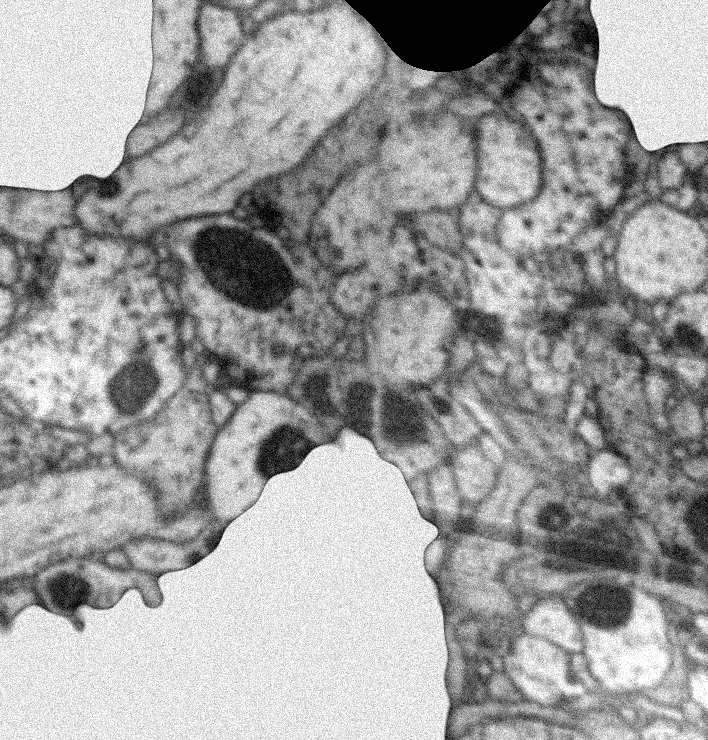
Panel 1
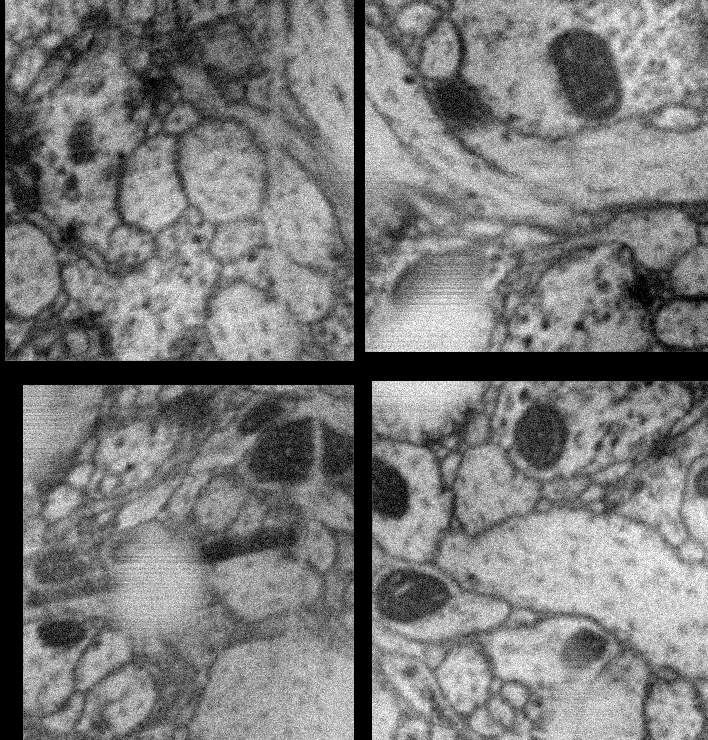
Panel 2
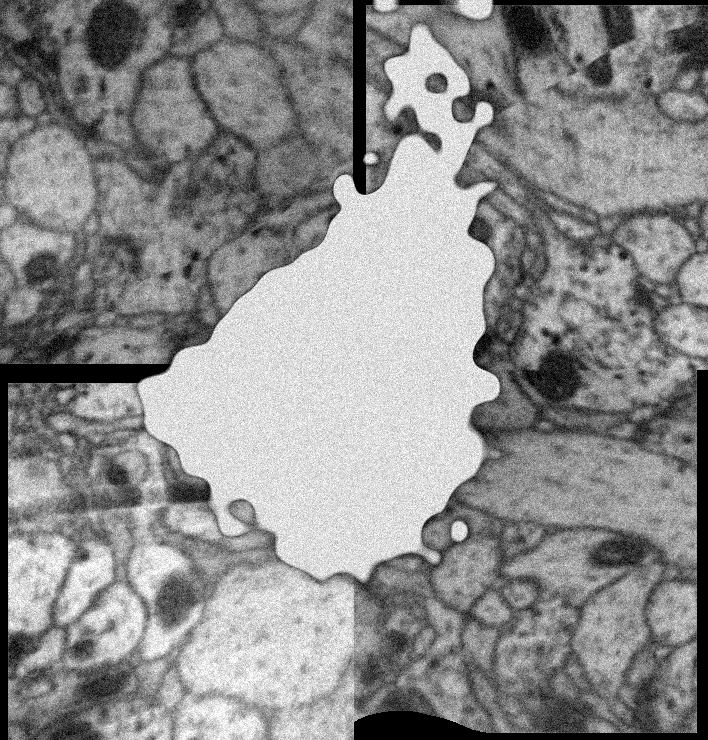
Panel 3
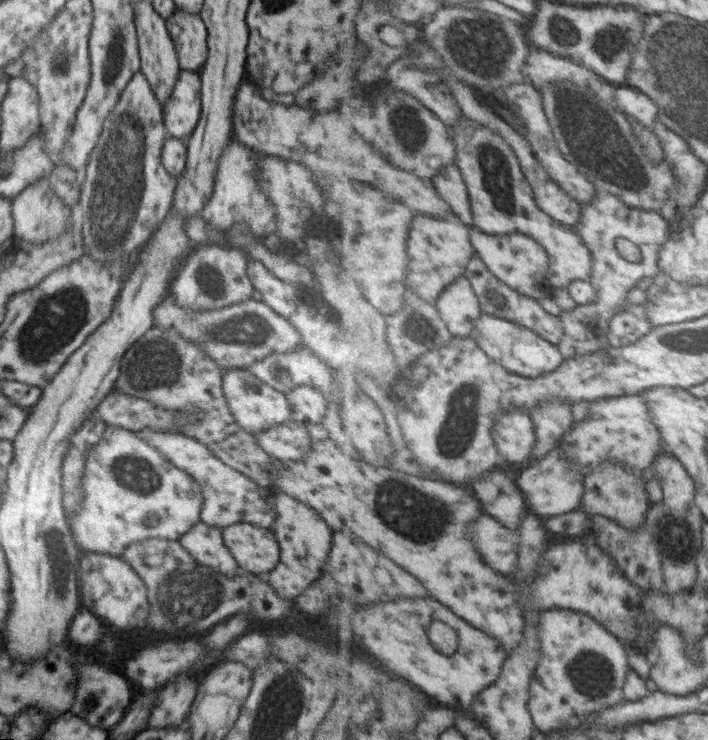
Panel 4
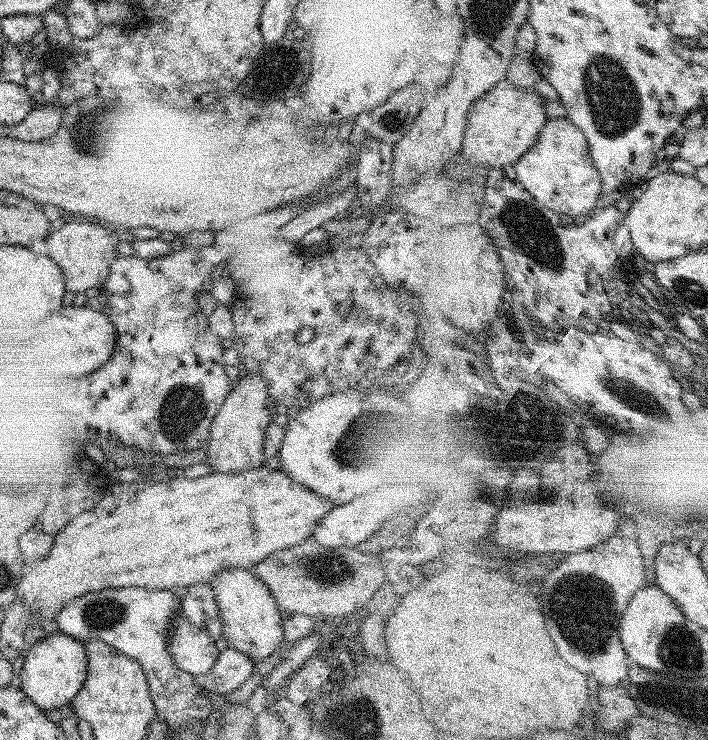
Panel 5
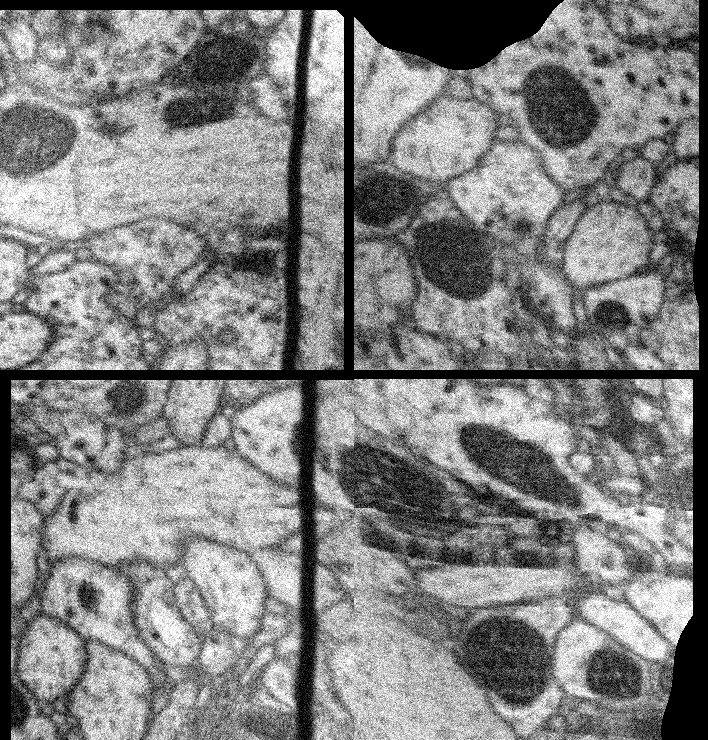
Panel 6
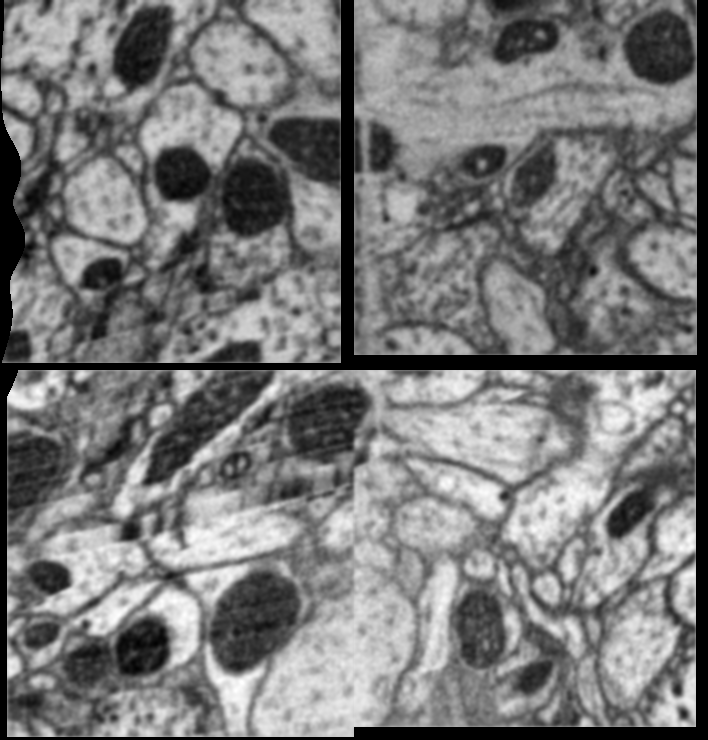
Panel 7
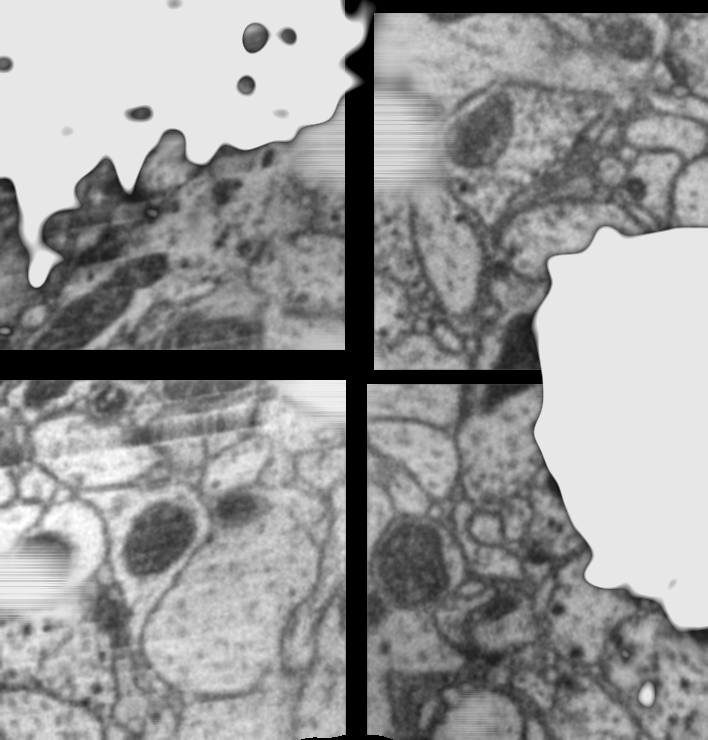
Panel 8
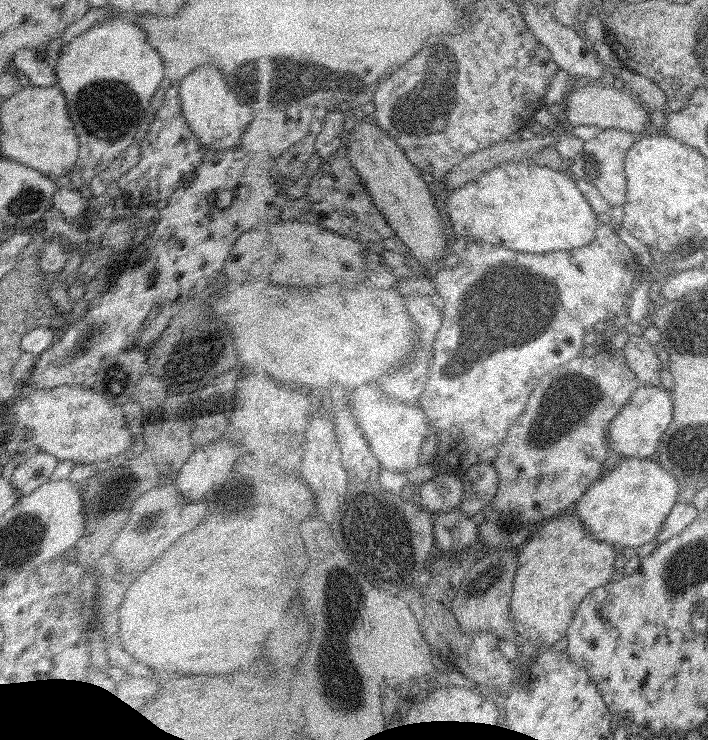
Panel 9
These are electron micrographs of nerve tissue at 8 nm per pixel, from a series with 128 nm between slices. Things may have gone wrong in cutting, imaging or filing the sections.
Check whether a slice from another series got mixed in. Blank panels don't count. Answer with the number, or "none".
4

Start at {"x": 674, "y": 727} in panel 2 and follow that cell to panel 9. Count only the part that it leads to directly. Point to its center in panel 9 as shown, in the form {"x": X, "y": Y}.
{"x": 630, "y": 504}

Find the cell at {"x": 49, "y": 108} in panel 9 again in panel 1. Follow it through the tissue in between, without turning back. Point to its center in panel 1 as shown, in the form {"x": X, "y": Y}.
{"x": 663, "y": 251}

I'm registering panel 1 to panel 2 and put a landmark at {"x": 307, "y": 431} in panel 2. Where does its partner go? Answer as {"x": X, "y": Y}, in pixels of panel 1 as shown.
{"x": 387, "y": 404}

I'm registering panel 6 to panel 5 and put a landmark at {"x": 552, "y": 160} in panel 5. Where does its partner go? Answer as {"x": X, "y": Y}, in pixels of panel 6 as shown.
{"x": 488, "y": 182}

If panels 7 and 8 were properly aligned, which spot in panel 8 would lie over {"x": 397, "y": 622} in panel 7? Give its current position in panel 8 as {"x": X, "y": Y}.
{"x": 304, "y": 557}

